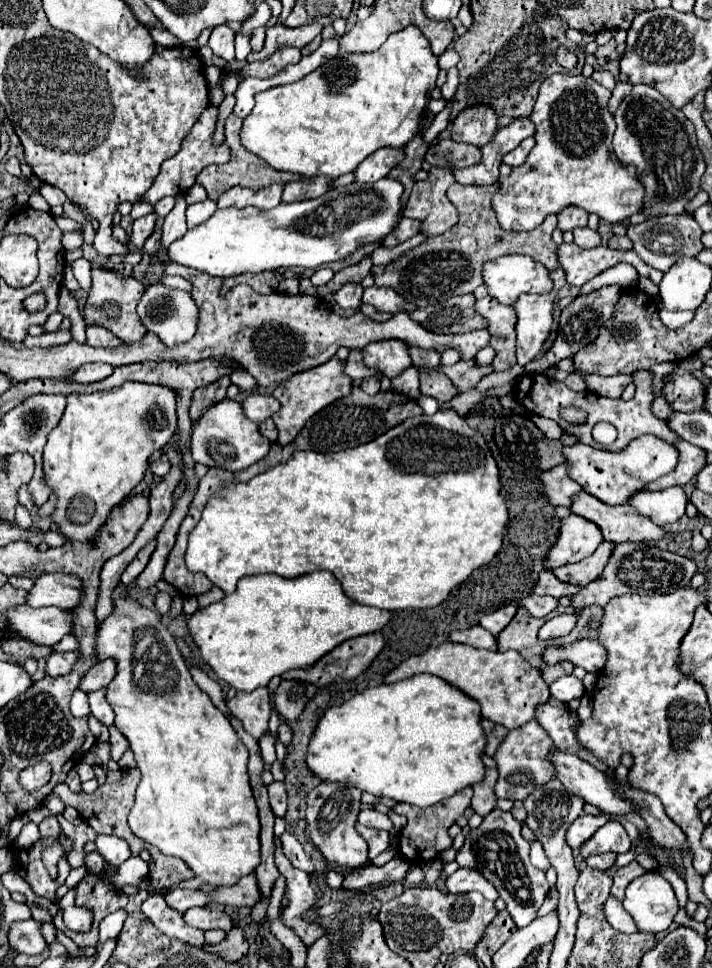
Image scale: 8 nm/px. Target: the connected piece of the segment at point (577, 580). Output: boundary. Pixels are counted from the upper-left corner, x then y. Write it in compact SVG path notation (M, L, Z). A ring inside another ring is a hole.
M603 542L587 560L581 560L577 564L567 564L567 566L561 566L561 568L555 568L553 574L561 582L575 584L575 586L585 586L591 580L595 580L595 576L599 576L599 572L603 572L613 546L615 544L611 544L611 542Z

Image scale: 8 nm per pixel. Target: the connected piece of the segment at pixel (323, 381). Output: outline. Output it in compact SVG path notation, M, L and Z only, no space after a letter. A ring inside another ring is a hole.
M331 358L325 364L297 372L297 374L289 376L287 380L283 380L281 384L277 384L277 388L273 390L273 396L279 400L281 408L279 408L279 412L275 412L271 416L271 420L277 426L279 444L283 444L283 446L289 444L301 432L301 428L313 414L317 414L327 404L331 404L331 402L347 396L347 392L351 392L351 378L343 374L343 366L345 366L345 362L341 362L339 358Z

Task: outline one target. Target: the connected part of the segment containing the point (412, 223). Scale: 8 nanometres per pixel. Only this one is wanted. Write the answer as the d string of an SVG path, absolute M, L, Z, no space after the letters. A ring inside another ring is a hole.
M401 218L401 220L399 220L399 224L395 226L395 230L385 238L383 246L385 246L385 248L393 248L393 246L397 246L399 242L409 240L409 238L411 238L411 236L415 236L417 232L419 232L419 224L417 224L417 220Z

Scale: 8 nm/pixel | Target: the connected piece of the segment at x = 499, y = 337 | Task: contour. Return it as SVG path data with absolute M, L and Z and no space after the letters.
M485 296L483 300L475 302L475 312L481 314L485 320L489 320L489 334L493 336L489 340L489 344L497 350L497 354L491 364L494 371L503 371L517 364L515 360L515 308L513 306L503 306L503 304L495 304L495 300L491 300L491 296Z

